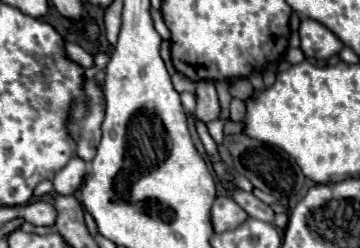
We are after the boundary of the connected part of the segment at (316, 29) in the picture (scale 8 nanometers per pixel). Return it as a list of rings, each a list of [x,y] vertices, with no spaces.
[[[302,19],[300,23],[300,49],[304,51],[306,57],[314,59],[328,59],[344,47],[344,43],[322,23],[314,19]]]

